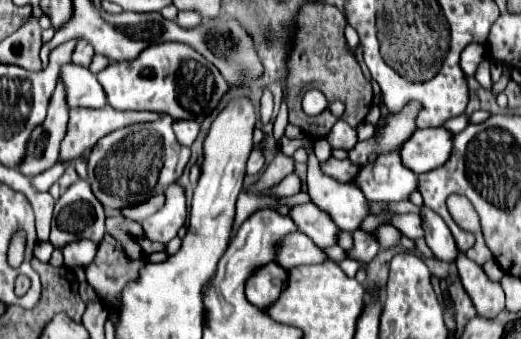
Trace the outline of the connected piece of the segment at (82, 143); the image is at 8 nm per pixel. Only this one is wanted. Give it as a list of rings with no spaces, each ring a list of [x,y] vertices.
[[[113,107],[101,109],[71,109],[69,113],[69,129],[61,143],[61,161],[73,161],[81,153],[89,151],[101,137],[107,133],[127,127],[131,123],[157,119],[155,113],[147,111],[117,111]]]

